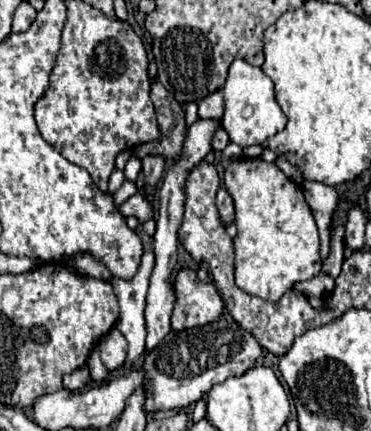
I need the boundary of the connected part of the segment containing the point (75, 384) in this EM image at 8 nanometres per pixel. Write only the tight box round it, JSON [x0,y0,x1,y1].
[63,366,91,392]

